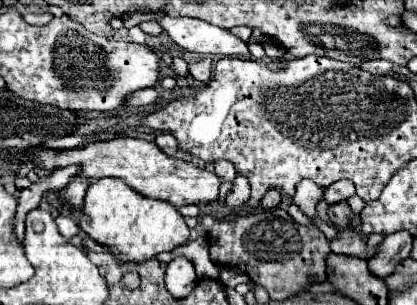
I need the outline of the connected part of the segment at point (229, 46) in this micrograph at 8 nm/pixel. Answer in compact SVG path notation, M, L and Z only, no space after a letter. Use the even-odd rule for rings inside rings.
M161 17L159 25L163 31L183 49L209 53L209 55L223 55L223 57L249 57L249 47L227 29L215 27L211 23L191 19L191 17Z

